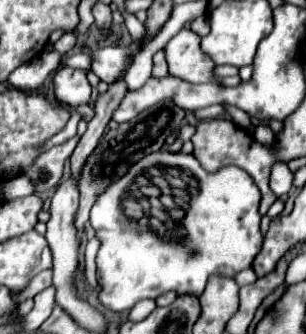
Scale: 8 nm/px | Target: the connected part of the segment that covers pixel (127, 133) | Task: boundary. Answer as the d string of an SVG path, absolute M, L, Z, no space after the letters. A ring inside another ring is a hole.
M164 99L162 103L142 111L138 117L134 117L128 123L122 123L116 131L108 131L104 133L98 149L94 151L94 155L90 157L80 181L78 181L78 191L80 191L80 209L78 209L78 225L86 225L88 217L90 217L90 209L96 201L96 197L106 189L106 185L118 177L122 177L122 173L126 173L126 167L134 165L134 161L146 157L148 153L160 151L164 145L164 139L170 135L170 131L176 131L182 121L184 121L186 111L180 109L172 99Z

